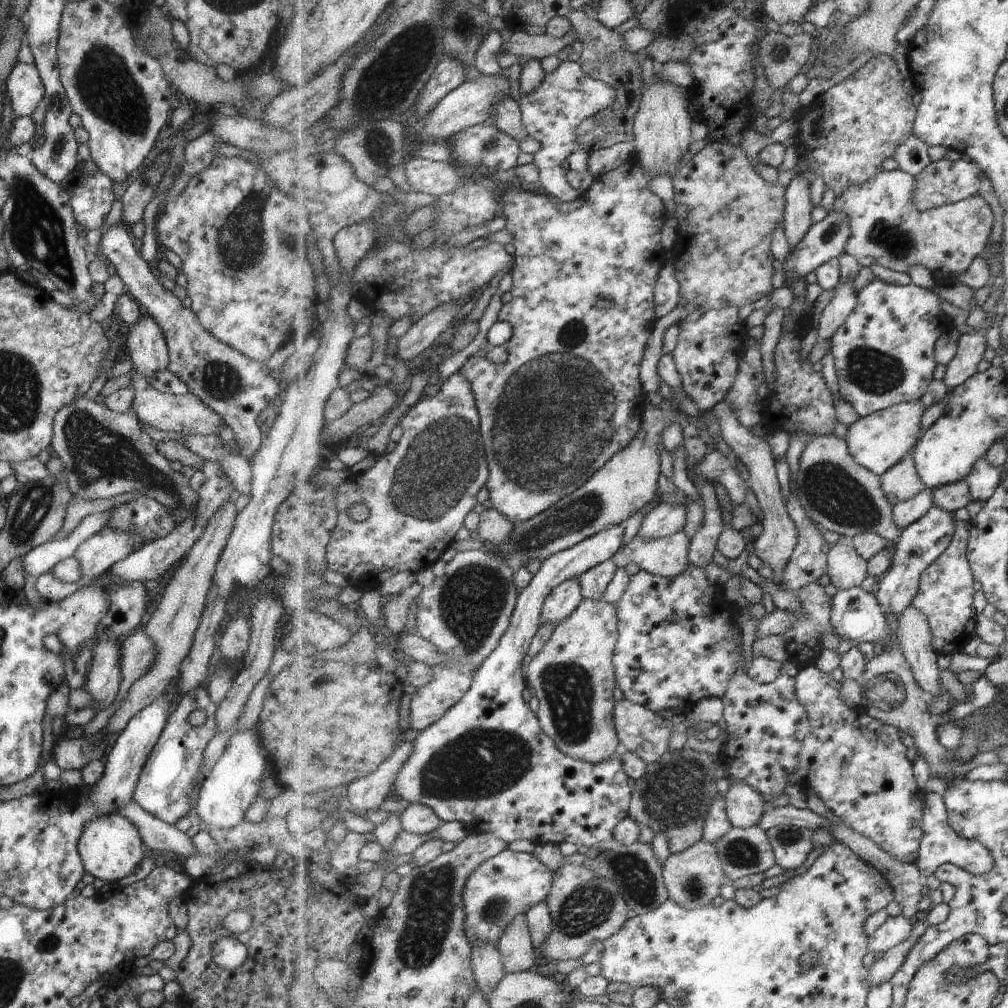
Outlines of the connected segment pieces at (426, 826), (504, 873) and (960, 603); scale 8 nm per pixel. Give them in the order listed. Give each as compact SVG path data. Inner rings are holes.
M421 803L409 804L400 817L405 831L420 835L433 833L445 823L430 806Z
M509 847L476 868L466 882L463 893L463 902L467 913L466 935L473 946L479 942L497 945L515 918L527 914L528 910L533 909L535 905L545 903L554 888L554 873L534 853L520 853L511 850Z
M956 520L955 528L949 548L921 576L920 587L912 604L927 617L935 650L941 655L952 656L963 654L965 644L978 635L978 614L973 608L976 578L968 558L969 521Z

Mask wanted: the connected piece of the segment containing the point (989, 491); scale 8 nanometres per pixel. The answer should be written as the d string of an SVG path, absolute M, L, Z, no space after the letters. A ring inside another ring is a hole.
M986 456L977 462L969 477L964 480L970 488L972 500L987 502L993 498L1002 481L1002 472L990 465Z

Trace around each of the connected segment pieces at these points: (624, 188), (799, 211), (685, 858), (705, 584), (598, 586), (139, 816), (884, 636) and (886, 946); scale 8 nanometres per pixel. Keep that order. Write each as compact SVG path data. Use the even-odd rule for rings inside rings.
M636 156L631 157L621 168L608 172L595 179L592 187L586 190L573 202L557 201L549 194L539 194L524 190L517 185L507 185L499 188L499 200L503 202L503 213L506 220L506 230L513 236L512 245L515 247L516 264L510 274L513 278L513 287L510 292L512 299L503 304L498 313L498 320L506 320L513 327L513 336L505 345L508 358L504 363L494 364L487 360L487 351L493 346L488 344L469 357L459 369L470 381L474 388L478 409L481 414L482 435L486 446L490 480L487 486L489 498L493 508L504 514L515 526L517 522L527 522L542 512L550 509L559 500L579 490L589 482L594 474L601 470L617 453L626 449L630 442L642 429L643 415L648 405L647 394L643 390L639 368L647 348L647 340L658 316L655 310L655 287L666 262L671 258L670 252L665 250L662 243L662 230L666 225L669 214L663 200L649 190L649 180L655 177L644 169ZM573 358L583 358L593 366L571 366Z
M798 172L791 178L786 188L786 222L785 232L792 252L801 244L803 237L811 230L813 224L813 202L811 202L810 182Z
M705 840L696 842L682 853L670 855L663 867L663 876L671 900L687 910L700 909L720 901L719 894L721 894L723 884L731 883L724 872L717 847Z
M690 563L688 569L682 575L675 576L675 578L667 578L643 570L639 570L631 576L627 590L623 593L621 600L616 603L620 637L614 654L616 684L624 692L623 696L631 702L650 708L655 712L661 713L662 711L679 709L683 714L687 715L690 710L693 710L695 704L701 702L703 699L713 697L723 699L726 696L731 680L738 673L740 667L743 666L743 636L736 623L740 609L734 604L722 601L721 596L723 591L720 584L711 584L711 582L707 580L705 571L705 567Z
M611 559L583 573L577 580L582 588L584 598L601 601L605 596L607 587L615 581L615 573L619 569L614 560Z
M131 800L117 809L115 814L123 815L138 830L145 848L153 852L174 852L179 858L193 856L198 853L193 848L190 838L184 832L177 830L175 825L166 823L144 811Z
M853 587L852 589L837 591L832 599L832 623L836 630L836 636L840 640L851 640L855 644L877 644L879 642L885 649L894 645L890 624L886 614L881 610L881 605L875 594L867 592L862 587Z
M902 914L896 917L889 916L887 922L877 932L868 935L870 951L878 957L909 939L913 923Z

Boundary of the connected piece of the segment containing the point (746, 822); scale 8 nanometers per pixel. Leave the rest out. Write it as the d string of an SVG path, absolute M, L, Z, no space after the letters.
M748 784L730 785L725 796L729 820L734 827L750 829L759 826L764 817L766 802L763 796Z

